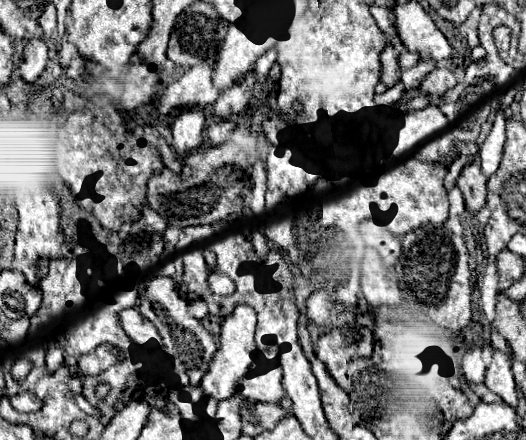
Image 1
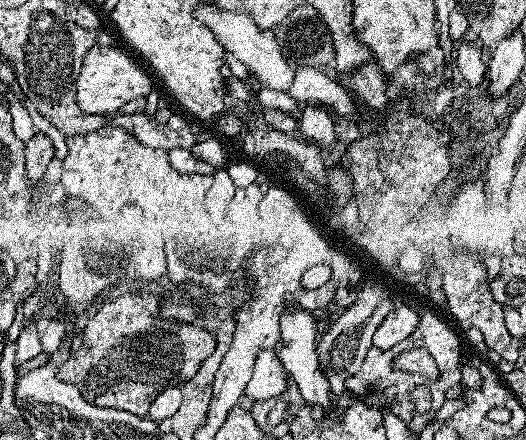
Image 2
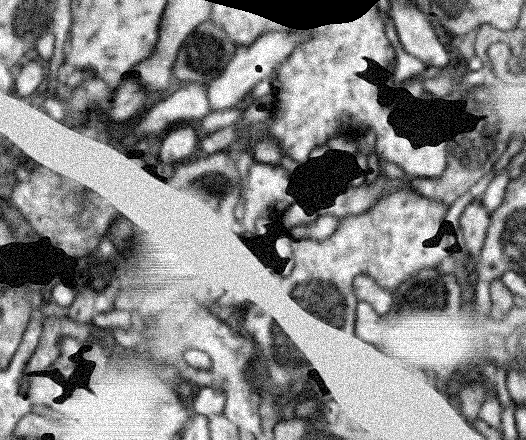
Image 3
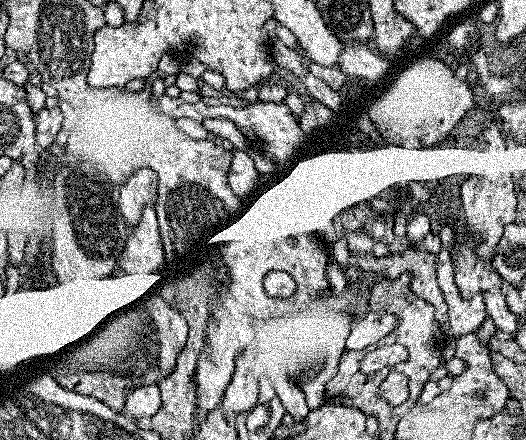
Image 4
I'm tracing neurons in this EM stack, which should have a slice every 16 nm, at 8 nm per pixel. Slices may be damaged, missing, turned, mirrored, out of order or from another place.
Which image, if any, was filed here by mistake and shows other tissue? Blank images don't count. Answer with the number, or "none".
none

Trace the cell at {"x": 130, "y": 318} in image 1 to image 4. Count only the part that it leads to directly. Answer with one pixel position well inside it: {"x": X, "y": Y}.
{"x": 373, "y": 327}

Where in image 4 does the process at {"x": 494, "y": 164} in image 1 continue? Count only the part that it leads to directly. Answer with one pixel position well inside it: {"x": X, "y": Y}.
{"x": 37, "y": 97}

